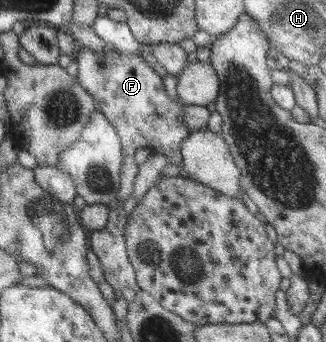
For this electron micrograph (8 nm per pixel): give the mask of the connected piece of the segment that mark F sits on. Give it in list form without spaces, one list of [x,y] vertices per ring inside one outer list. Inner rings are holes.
[[[80,47],[73,59],[78,63],[76,79],[87,88],[87,92],[96,100],[97,108],[117,127],[119,134],[122,136],[123,173],[119,192],[119,201],[122,204],[133,193],[133,185],[138,171],[138,166],[135,162],[137,149],[151,149],[156,154],[165,155],[170,163],[176,164],[179,167],[182,165],[181,143],[191,132],[181,118],[183,107],[186,105],[178,97],[176,102],[168,97],[166,90],[164,90],[164,85],[162,85],[162,77],[154,69],[150,69],[146,65],[146,61],[142,58],[141,53],[125,55],[117,53],[114,49],[91,50],[87,47]]]

